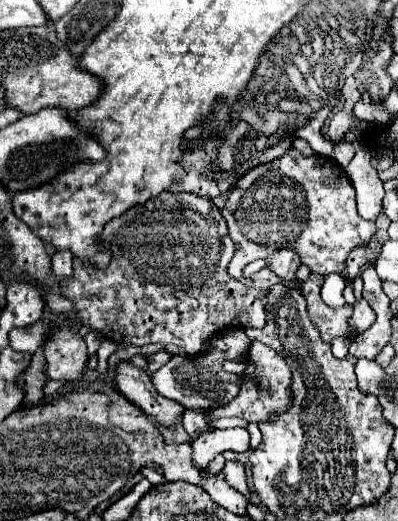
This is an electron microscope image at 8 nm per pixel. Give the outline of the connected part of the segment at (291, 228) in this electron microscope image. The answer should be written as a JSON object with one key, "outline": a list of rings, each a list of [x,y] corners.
{"outline":[[[289,148],[287,154],[279,160],[251,168],[243,178],[237,180],[237,186],[229,192],[229,198],[223,206],[223,218],[229,226],[229,236],[235,244],[235,256],[227,264],[227,272],[233,278],[243,276],[243,268],[259,258],[269,258],[273,252],[289,248],[295,250],[311,272],[317,274],[341,274],[345,270],[345,260],[349,252],[361,244],[367,244],[375,234],[375,222],[363,220],[355,206],[355,188],[347,180],[343,168],[327,156],[303,156],[299,150]]]}

